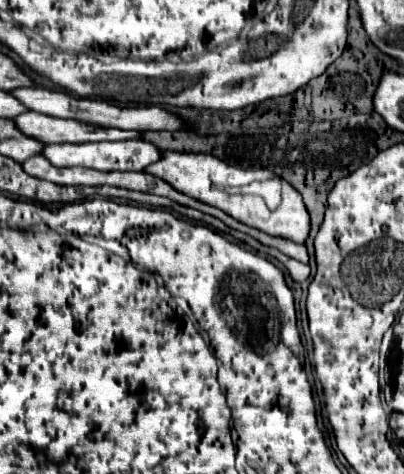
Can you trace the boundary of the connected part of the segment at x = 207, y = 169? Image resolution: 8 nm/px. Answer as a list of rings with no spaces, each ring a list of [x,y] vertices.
[[[164,151],[164,157],[144,173],[152,173],[162,181],[168,181],[174,189],[188,197],[196,197],[206,205],[216,205],[224,209],[234,219],[244,221],[264,233],[272,233],[278,237],[288,237],[292,241],[304,243],[310,231],[310,217],[302,203],[302,197],[290,183],[276,177],[268,169],[242,169],[232,167],[208,153],[178,153],[178,151]]]

